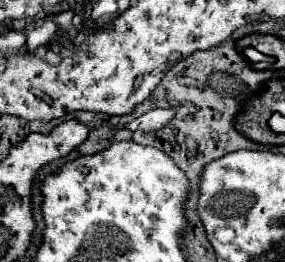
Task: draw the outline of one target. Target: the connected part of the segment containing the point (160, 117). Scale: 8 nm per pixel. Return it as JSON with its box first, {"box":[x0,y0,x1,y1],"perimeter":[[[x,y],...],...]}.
{"box":[126,108,176,132],"perimeter":[[[154,108],[154,110],[142,114],[140,118],[136,118],[134,122],[126,124],[126,128],[142,130],[142,132],[158,132],[158,130],[166,128],[168,124],[172,124],[174,118],[176,118],[176,112],[172,108]]]}

